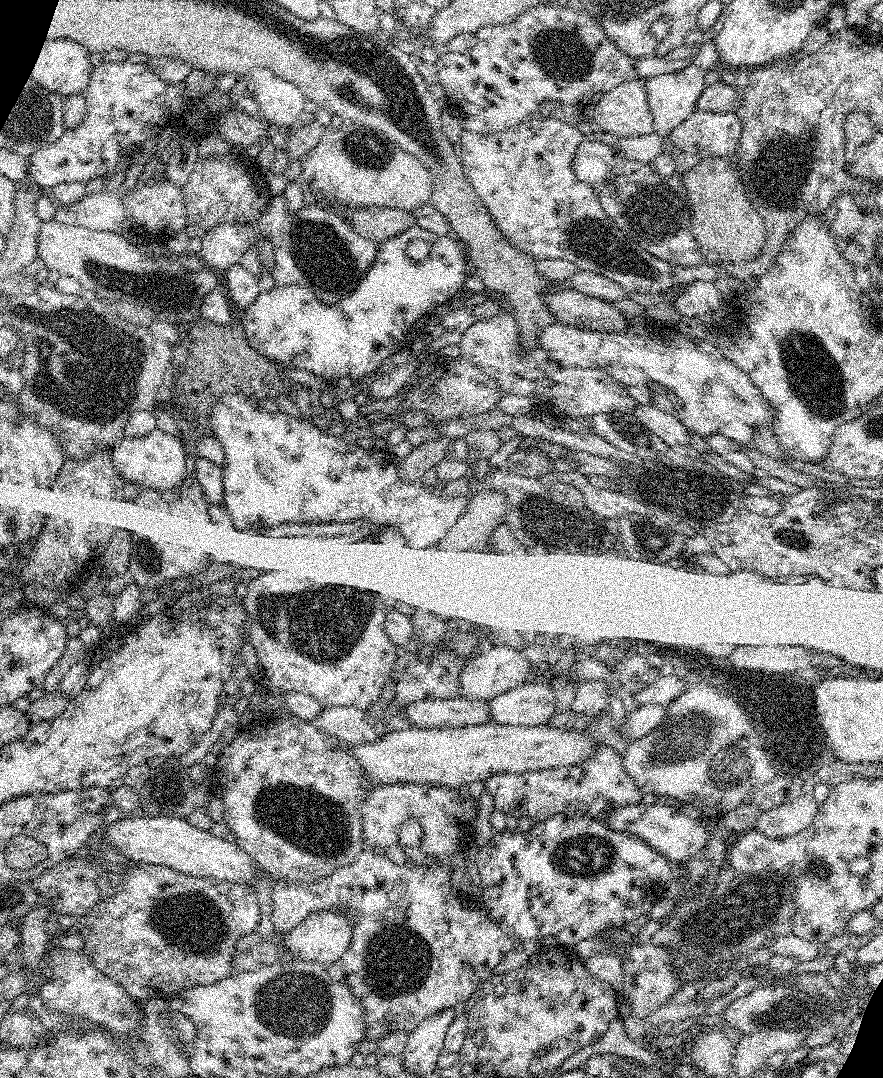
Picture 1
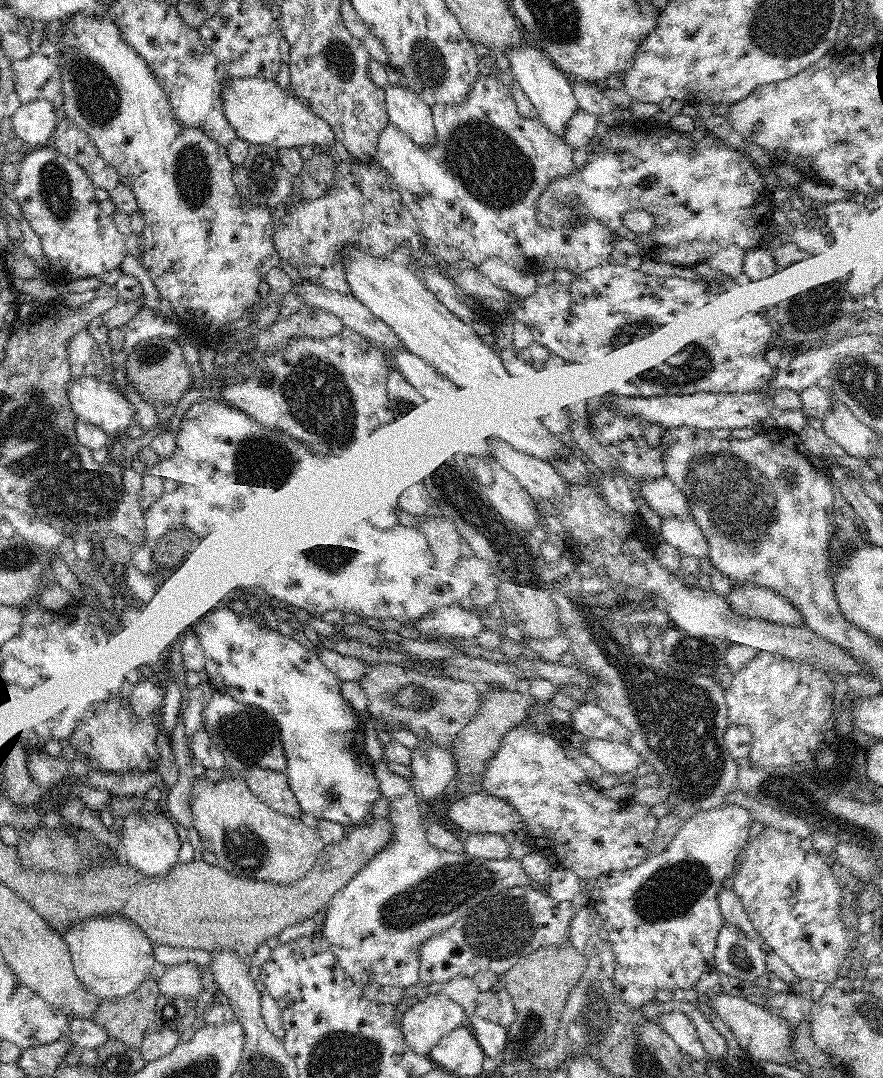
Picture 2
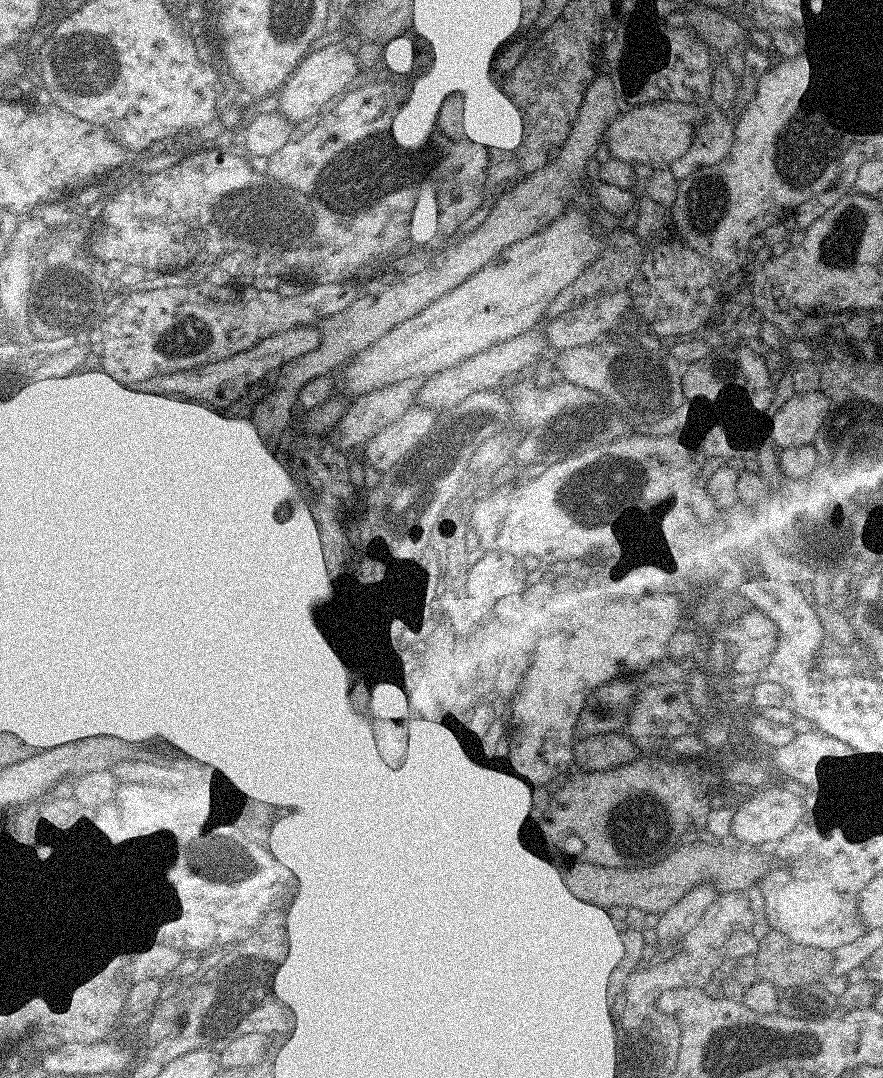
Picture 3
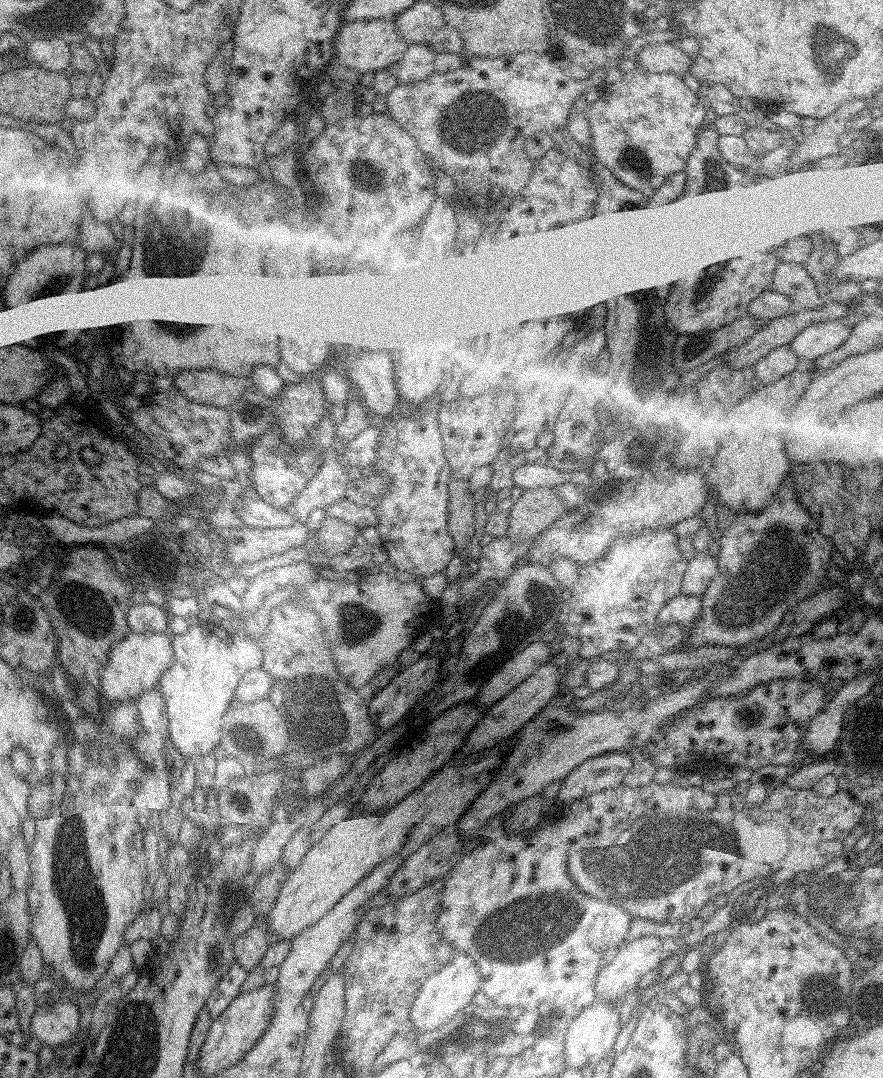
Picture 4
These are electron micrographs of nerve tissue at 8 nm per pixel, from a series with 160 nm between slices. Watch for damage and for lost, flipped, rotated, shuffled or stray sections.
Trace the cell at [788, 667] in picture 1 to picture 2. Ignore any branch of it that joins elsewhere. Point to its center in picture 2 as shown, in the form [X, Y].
[761, 603]

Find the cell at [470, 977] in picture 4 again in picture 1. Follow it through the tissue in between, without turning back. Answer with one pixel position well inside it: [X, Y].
[325, 937]

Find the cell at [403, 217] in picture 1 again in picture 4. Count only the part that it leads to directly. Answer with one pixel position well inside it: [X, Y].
[212, 388]

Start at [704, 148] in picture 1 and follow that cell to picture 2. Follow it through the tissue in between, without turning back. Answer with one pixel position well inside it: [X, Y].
[495, 1004]

